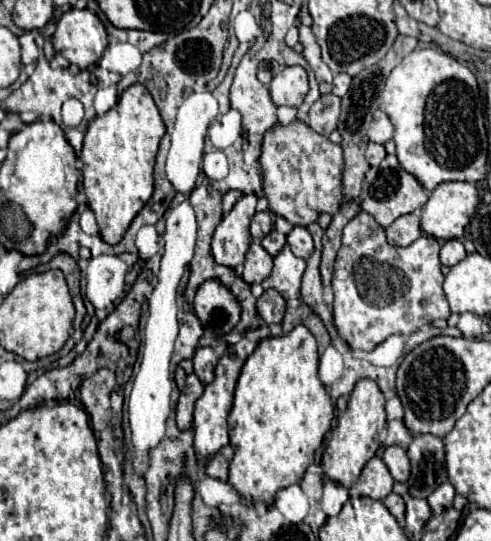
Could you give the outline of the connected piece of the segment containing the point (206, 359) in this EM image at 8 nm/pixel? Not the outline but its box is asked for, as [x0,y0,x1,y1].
[193,348,219,384]

